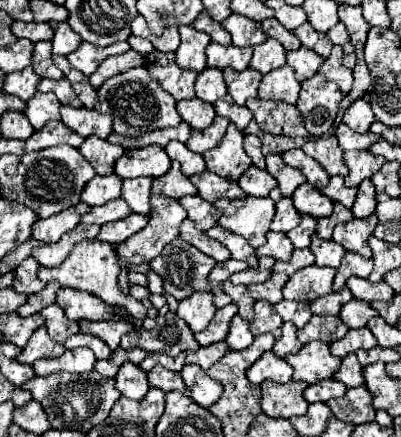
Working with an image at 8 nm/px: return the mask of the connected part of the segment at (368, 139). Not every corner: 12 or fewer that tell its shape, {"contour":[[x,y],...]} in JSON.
{"contour":[[345,123],[337,125],[335,137],[343,151],[369,149],[381,137],[355,133]]}

